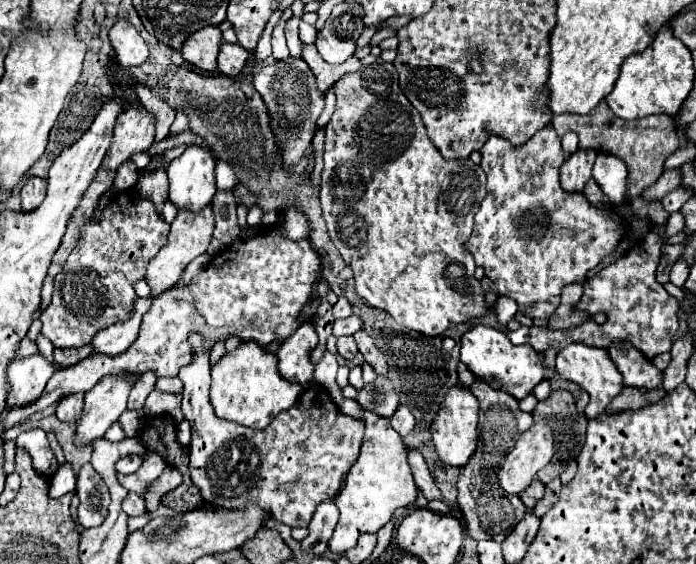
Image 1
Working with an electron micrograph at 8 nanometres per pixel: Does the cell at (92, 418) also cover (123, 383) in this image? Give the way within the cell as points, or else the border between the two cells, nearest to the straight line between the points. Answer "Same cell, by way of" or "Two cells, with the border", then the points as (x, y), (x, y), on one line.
Same cell, by way of (109, 399)

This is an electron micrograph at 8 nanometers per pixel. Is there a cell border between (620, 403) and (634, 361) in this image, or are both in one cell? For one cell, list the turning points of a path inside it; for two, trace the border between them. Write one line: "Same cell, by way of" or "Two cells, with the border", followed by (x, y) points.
Two cells, with the border (625, 385), (636, 387), (645, 391), (661, 387)

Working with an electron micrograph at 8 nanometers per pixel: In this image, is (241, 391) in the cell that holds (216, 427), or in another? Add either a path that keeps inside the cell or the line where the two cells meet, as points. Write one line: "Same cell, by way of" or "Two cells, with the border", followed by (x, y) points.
Two cells, with the border (211, 365), (209, 397), (216, 416), (253, 429), (267, 428), (268, 424), (280, 412), (293, 407), (299, 398), (299, 393), (302, 393), (304, 388)

